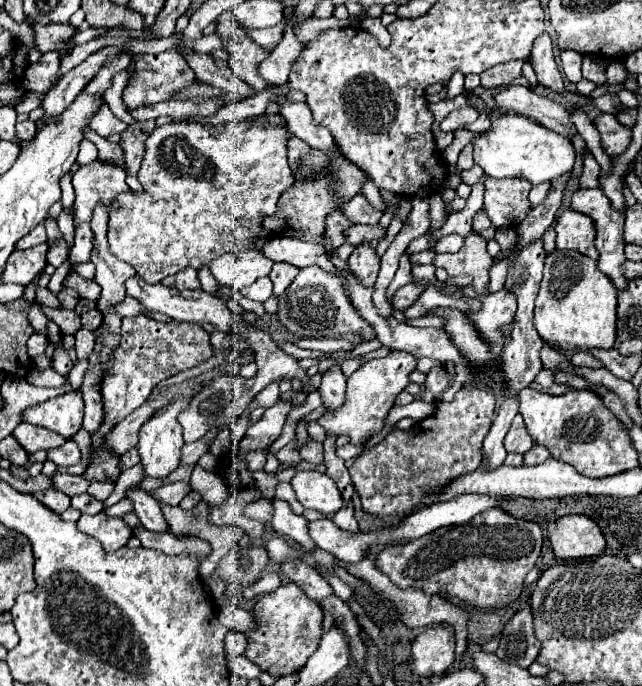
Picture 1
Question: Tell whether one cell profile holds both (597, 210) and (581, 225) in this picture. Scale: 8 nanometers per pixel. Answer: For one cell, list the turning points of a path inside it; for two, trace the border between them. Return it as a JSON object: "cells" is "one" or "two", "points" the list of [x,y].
{"cells":"two","points":[[571,209],[582,212],[582,214],[592,218],[593,227],[596,227],[595,247],[599,252],[599,260],[597,261]]}

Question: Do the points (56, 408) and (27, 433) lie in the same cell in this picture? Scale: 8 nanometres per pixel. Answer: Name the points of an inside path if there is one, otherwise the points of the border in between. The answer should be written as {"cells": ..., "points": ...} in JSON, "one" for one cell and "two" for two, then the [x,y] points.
{"cells":"two","points":[[21,421],[47,428],[67,439]]}

